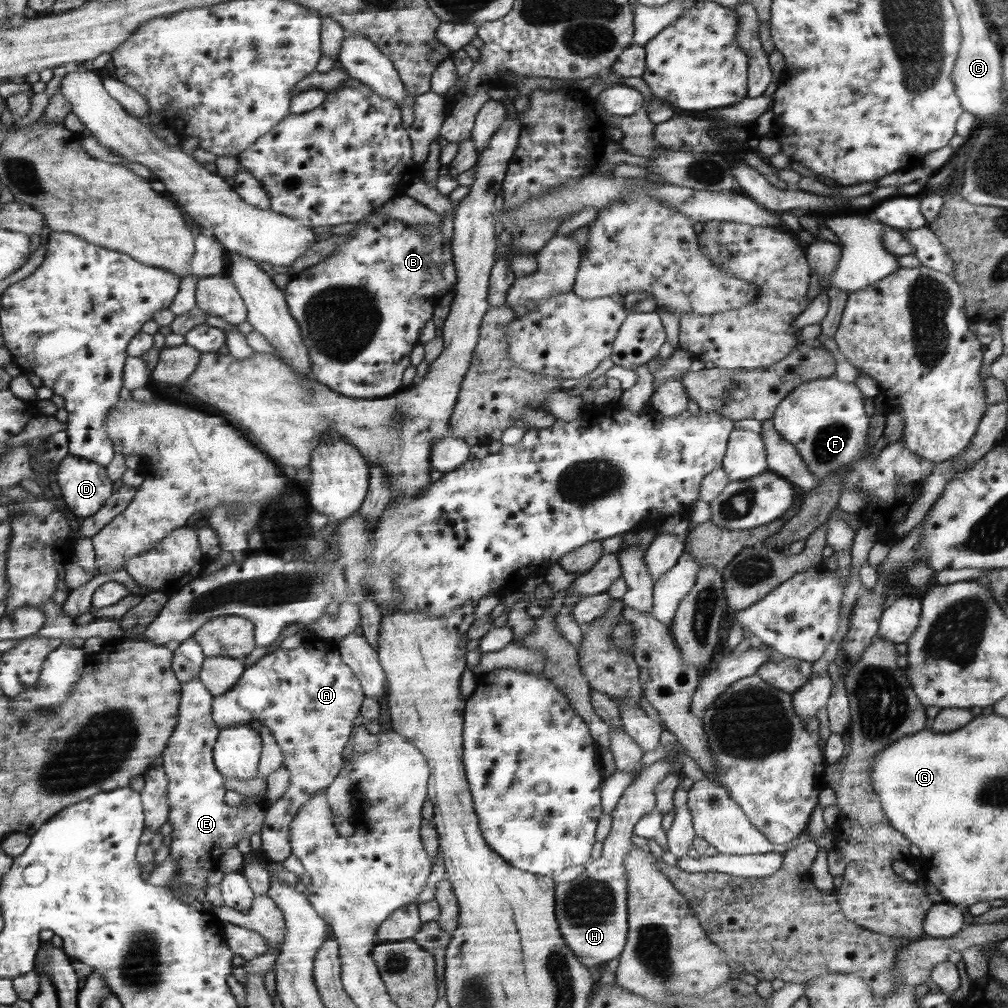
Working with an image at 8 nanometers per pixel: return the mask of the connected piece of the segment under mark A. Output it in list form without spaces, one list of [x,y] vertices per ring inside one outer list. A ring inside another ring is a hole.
[[[309,636],[306,641],[300,646],[294,649],[280,649],[276,648],[265,654],[261,657],[256,663],[253,663],[250,667],[246,668],[244,675],[239,680],[239,683],[231,690],[229,693],[213,698],[214,703],[214,717],[216,723],[220,726],[221,729],[231,728],[243,724],[249,724],[253,720],[258,720],[258,722],[270,729],[270,732],[275,738],[279,748],[283,752],[283,766],[287,767],[290,770],[291,775],[291,786],[289,787],[288,793],[281,799],[278,800],[275,804],[269,808],[268,818],[263,824],[262,831],[262,847],[261,849],[265,852],[265,855],[269,857],[274,862],[283,862],[285,859],[288,859],[292,855],[292,841],[291,839],[291,827],[293,826],[293,819],[298,815],[299,808],[311,800],[315,793],[318,793],[321,789],[326,788],[331,784],[333,777],[341,770],[342,760],[341,759],[341,750],[346,746],[352,732],[352,720],[357,714],[360,704],[364,701],[364,692],[361,690],[360,681],[356,679],[356,675],[352,672],[352,669],[348,667],[340,659],[339,648],[336,642],[329,640],[322,640],[315,636]]]

